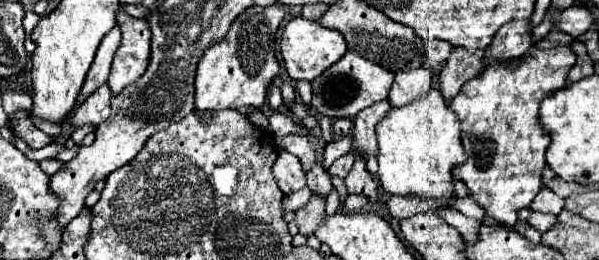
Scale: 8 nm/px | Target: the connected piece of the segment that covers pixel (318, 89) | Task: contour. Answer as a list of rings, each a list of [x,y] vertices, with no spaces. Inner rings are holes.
[[[348,51],[338,63],[334,63],[326,73],[322,73],[322,77],[318,77],[314,81],[314,85],[312,85],[314,99],[312,99],[310,107],[318,115],[326,115],[326,117],[336,117],[336,119],[354,117],[362,109],[386,99],[390,93],[392,81],[394,81],[392,71],[386,71],[384,67],[360,57],[358,53]]]

